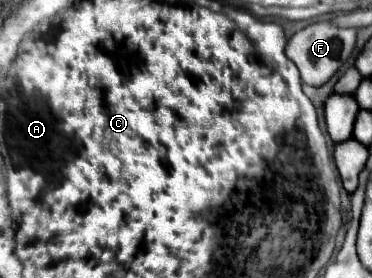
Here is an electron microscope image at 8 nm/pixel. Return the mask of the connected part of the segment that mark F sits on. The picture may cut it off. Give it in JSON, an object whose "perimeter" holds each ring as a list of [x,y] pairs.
{"perimeter":[[[320,21],[290,37],[286,45],[286,57],[294,61],[306,85],[318,87],[324,85],[340,69],[340,65],[350,57],[354,45],[356,45],[356,29],[340,29],[334,27],[330,21]]]}

